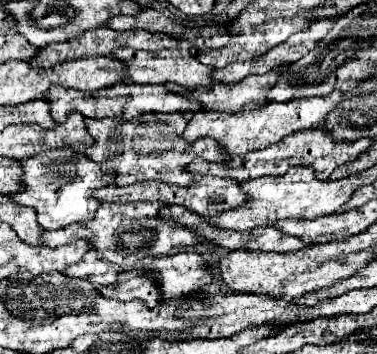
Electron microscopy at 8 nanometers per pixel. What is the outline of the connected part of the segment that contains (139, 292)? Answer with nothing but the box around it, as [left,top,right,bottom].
[96,274,160,306]

